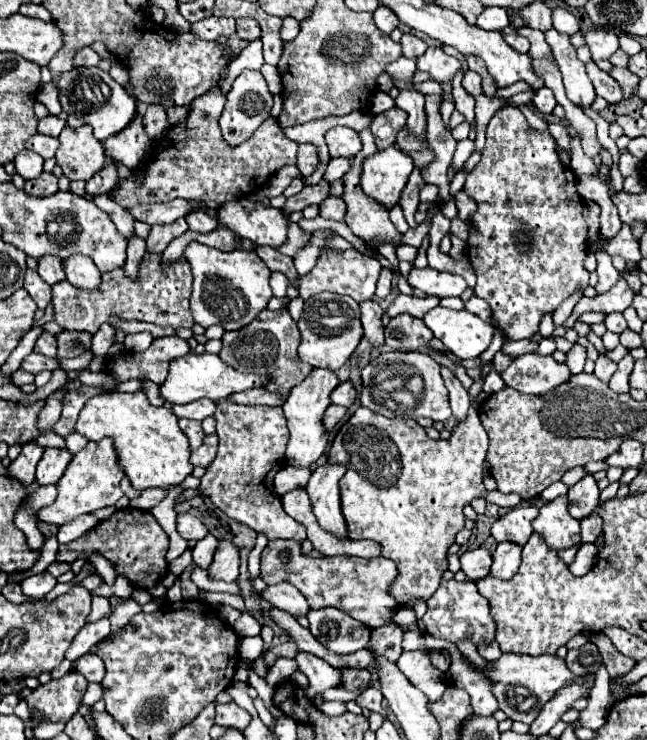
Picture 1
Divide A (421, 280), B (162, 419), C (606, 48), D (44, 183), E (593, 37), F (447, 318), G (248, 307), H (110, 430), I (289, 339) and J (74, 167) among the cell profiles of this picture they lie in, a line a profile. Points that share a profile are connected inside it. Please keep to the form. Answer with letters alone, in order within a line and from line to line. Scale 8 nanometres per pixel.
A
B H
C E
D
F
G
I
J

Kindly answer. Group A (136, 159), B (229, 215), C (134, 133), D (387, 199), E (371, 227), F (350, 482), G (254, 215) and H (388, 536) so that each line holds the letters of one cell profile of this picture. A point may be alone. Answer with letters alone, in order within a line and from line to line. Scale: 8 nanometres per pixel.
A C
B G
D
E
F H

